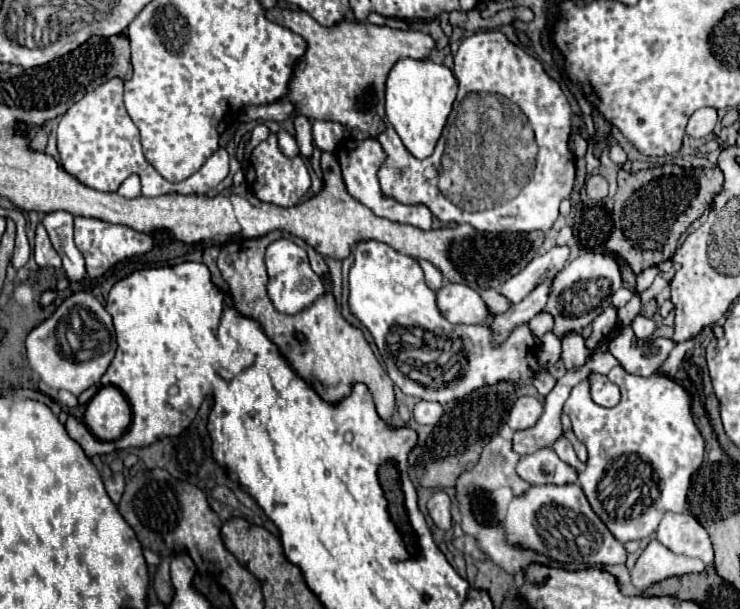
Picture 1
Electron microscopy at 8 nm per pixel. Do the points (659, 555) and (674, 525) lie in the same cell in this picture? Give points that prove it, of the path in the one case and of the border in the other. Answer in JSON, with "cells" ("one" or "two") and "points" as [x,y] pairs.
{"cells":"two","points":[[654,537],[671,552],[698,558],[701,564],[704,564],[706,567]]}

